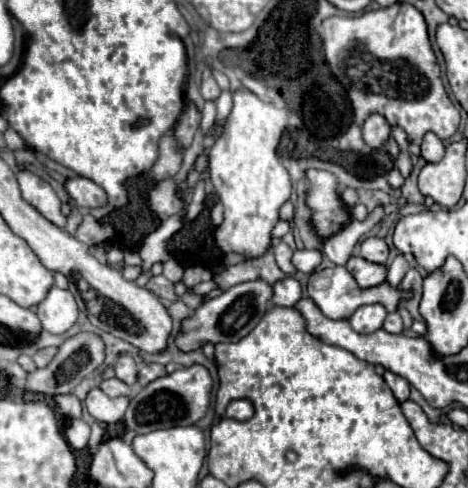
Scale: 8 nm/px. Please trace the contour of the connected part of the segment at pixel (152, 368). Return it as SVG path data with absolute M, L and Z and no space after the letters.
M147 363L147 365L139 371L137 383L145 387L145 385L149 385L151 381L155 381L155 379L159 379L159 377L163 377L163 375L167 375L167 371L165 371L163 365L159 365L159 363Z

